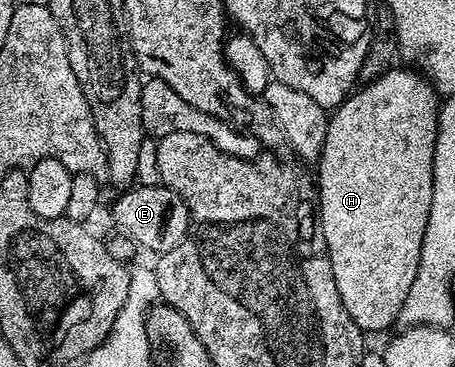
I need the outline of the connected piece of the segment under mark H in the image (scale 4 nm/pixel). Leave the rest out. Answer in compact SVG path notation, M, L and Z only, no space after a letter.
M411 67L387 69L378 79L367 82L360 88L357 88L344 102L331 110L328 119L326 143L318 158L318 166L320 165L320 173L318 172L318 224L320 232L323 233L328 244L330 263L334 267L334 283L338 283L338 295L342 295L342 307L346 307L350 319L354 319L354 323L358 323L360 330L371 335L371 333L380 333L383 329L390 328L392 324L395 326L399 322L400 312L406 303L406 295L410 295L410 286L414 283L414 275L418 275L422 239L426 235L426 223L430 219L430 203L434 195L434 143L436 142L438 94L432 88L431 81Z

